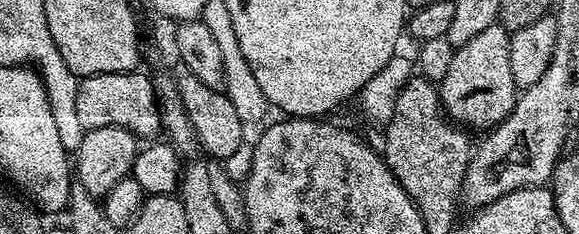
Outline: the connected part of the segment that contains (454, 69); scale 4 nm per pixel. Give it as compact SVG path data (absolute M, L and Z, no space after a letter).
M498 23L491 25L476 38L470 39L470 43L462 43L454 59L450 59L450 68L438 82L438 92L445 114L457 126L491 131L502 124L516 106L518 87L510 71L511 38L512 34Z

